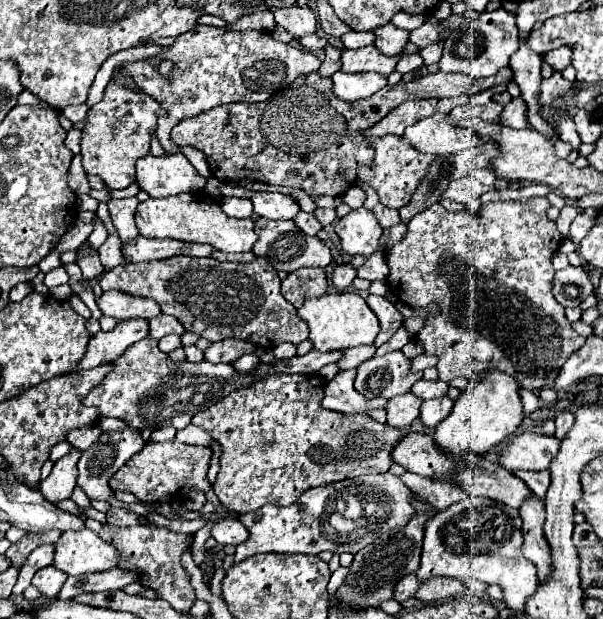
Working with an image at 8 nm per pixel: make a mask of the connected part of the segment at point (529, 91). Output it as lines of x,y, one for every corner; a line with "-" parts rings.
520,42
518,52
514,54
514,62
510,62
510,68
514,70
514,82
520,86
520,96
528,108
528,122
532,124
534,130
538,130
544,138
554,140
556,134
552,132
552,128
548,126
546,120
542,120
540,116
540,98
538,98
538,90
542,84
542,74
540,74
540,64
542,58
538,54
534,54
526,42

